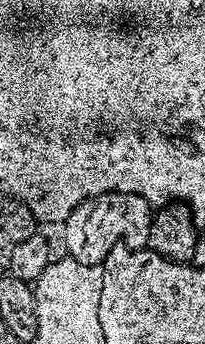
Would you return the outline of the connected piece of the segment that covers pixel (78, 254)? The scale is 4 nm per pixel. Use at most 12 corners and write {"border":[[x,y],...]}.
{"border":[[138,194],[84,200],[62,225],[64,248],[103,265],[146,248],[153,205]]}

